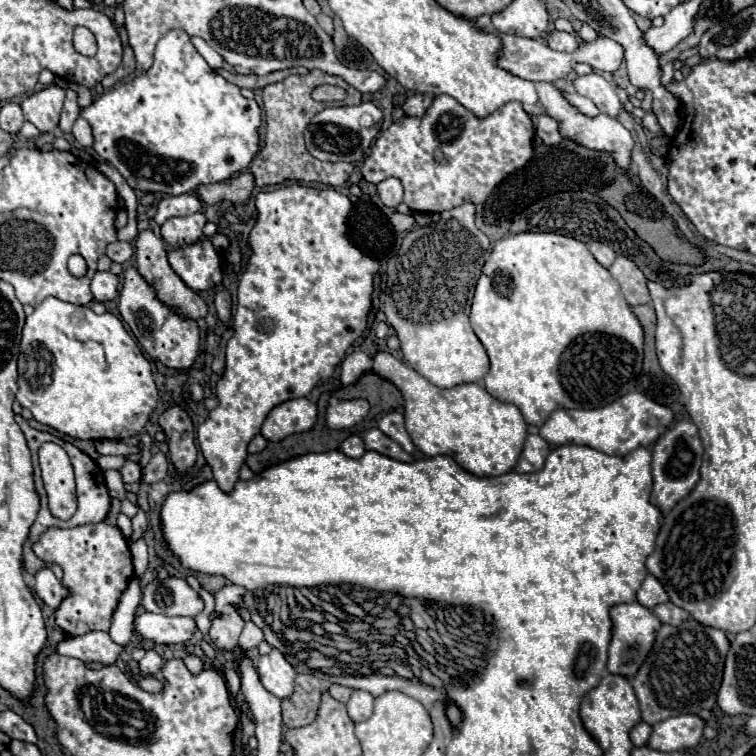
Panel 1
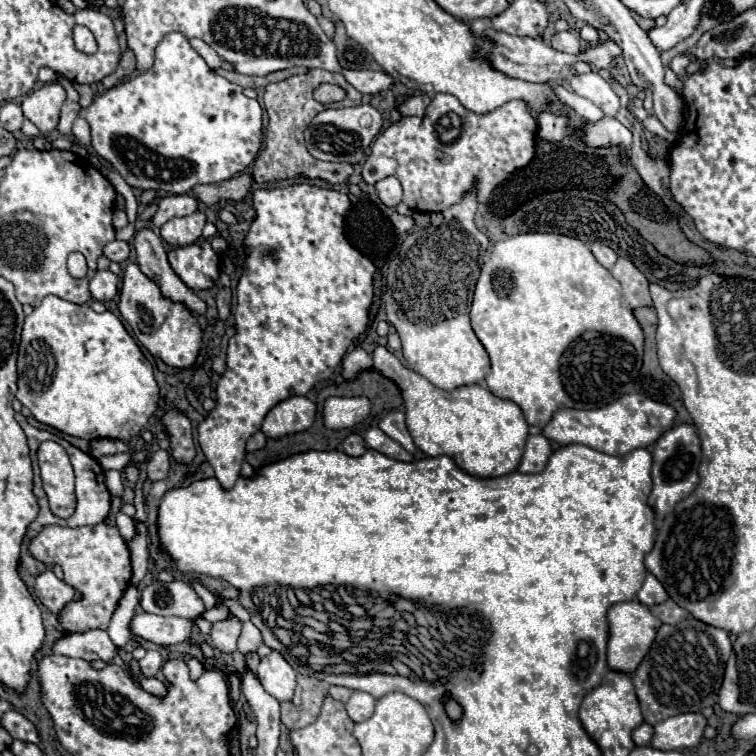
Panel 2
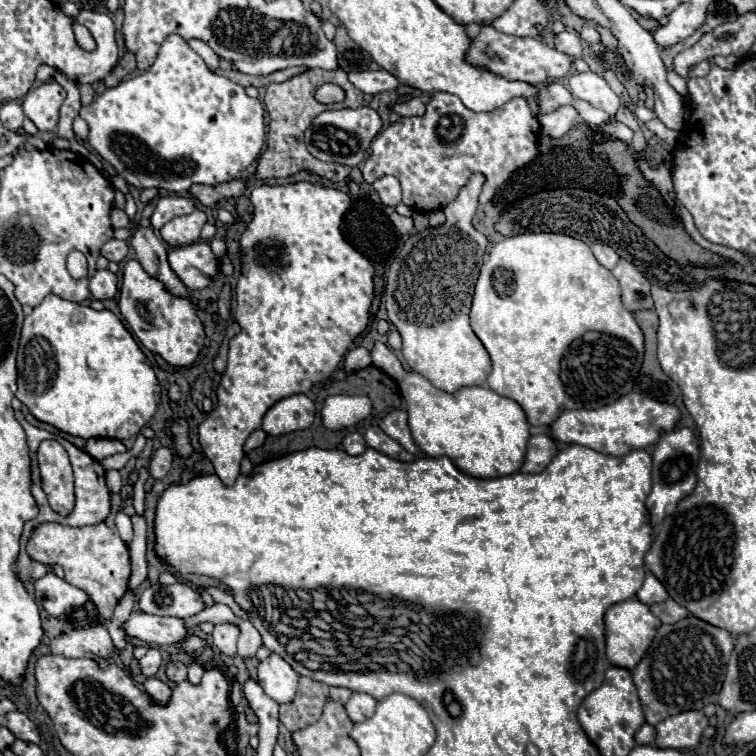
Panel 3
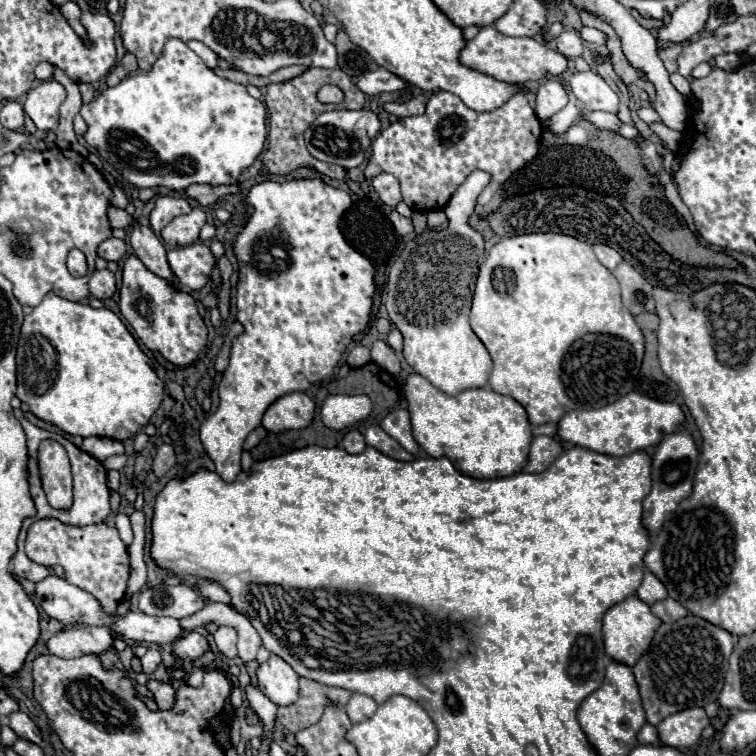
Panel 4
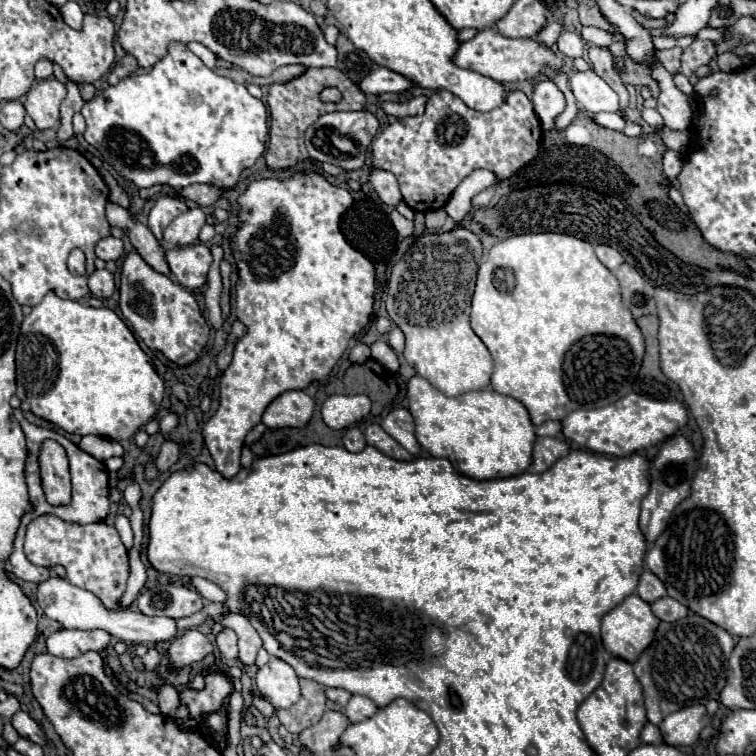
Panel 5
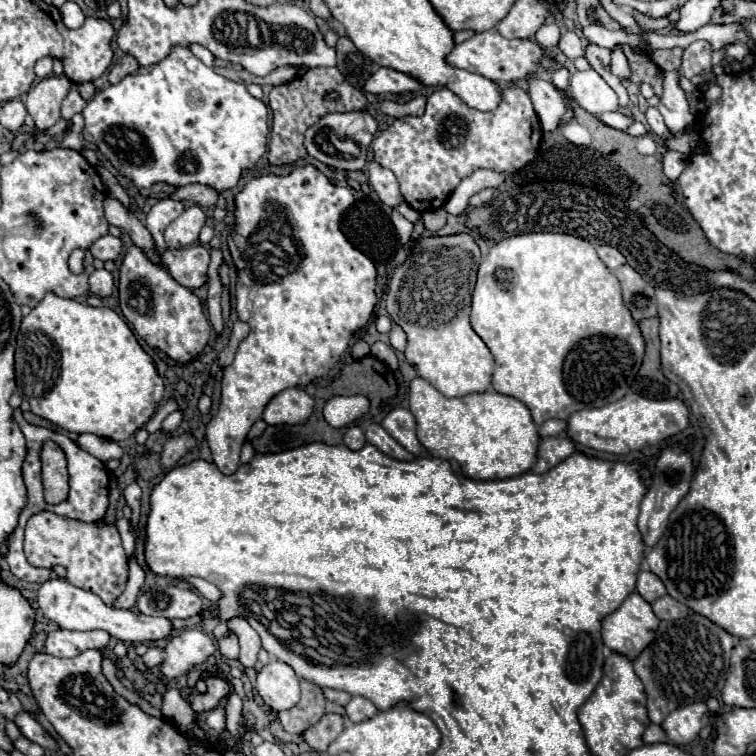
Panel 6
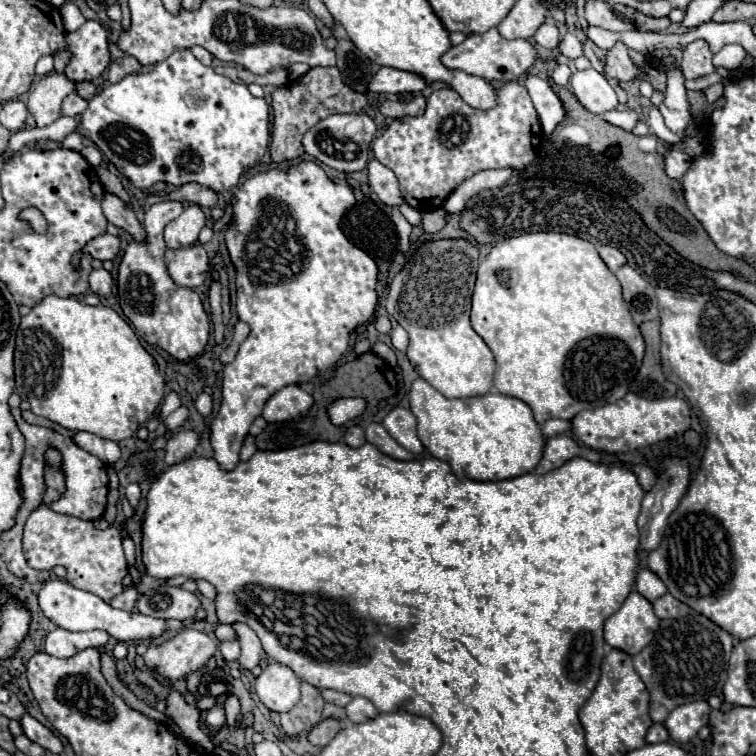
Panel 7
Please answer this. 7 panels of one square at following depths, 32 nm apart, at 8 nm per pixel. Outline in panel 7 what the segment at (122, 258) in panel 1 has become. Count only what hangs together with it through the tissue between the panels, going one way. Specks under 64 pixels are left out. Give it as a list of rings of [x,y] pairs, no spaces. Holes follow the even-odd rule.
[[[102,234],[98,238],[92,238],[84,246],[84,252],[96,260],[114,260],[118,250],[120,250],[120,242],[116,236],[110,236],[110,234]]]

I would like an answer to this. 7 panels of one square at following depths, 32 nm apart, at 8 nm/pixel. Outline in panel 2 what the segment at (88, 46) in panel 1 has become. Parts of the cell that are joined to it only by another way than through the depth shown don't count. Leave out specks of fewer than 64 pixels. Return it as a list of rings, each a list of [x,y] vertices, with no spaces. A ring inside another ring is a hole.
[[[82,26],[74,28],[74,42],[76,42],[76,48],[86,54],[94,54],[97,50],[97,43],[93,34],[90,34]]]

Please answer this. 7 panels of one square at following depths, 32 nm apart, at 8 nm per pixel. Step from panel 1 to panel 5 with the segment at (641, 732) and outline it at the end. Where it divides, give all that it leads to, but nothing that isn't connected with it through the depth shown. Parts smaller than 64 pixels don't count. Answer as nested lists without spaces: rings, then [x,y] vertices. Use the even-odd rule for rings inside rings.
[[[646,724],[644,730],[642,730],[640,740],[642,740],[644,744],[660,744],[660,742],[662,742],[662,732],[660,732],[660,728],[654,726],[654,724]]]

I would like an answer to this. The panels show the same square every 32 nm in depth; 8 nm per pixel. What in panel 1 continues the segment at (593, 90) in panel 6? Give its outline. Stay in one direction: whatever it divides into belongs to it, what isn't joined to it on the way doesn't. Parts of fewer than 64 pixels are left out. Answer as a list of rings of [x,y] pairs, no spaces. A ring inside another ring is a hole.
[[[592,72],[592,74],[586,74],[586,76],[578,76],[572,84],[574,84],[576,92],[590,98],[600,108],[602,114],[608,114],[612,118],[618,116],[622,104],[618,100],[614,86],[604,76]]]

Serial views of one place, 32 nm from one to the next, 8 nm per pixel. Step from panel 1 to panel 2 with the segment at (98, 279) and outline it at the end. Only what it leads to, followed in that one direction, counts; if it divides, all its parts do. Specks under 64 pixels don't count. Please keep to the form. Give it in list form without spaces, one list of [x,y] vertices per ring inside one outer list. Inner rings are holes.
[[[98,270],[90,280],[90,292],[94,300],[112,300],[118,294],[118,278],[110,270]]]

